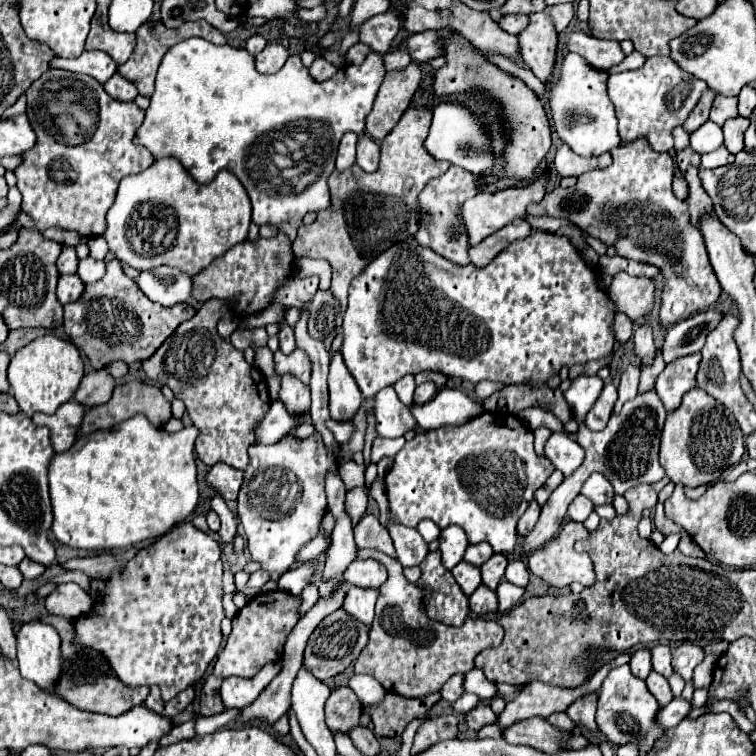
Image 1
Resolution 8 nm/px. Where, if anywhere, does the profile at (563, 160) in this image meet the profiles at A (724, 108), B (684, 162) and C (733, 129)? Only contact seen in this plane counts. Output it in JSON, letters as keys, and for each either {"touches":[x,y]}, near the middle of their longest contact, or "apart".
{"A":"apart","B":"apart","C":"apart"}

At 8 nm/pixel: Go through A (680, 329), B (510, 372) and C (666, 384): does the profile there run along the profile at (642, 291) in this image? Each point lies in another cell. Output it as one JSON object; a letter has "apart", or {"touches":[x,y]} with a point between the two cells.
{"A":"apart","B":{"touches":[613,300]},"C":"apart"}

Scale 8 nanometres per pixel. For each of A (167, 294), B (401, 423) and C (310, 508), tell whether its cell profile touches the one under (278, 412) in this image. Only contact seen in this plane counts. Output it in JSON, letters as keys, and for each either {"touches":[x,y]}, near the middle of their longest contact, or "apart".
{"A":"apart","B":"apart","C":{"touches":[271,443]}}

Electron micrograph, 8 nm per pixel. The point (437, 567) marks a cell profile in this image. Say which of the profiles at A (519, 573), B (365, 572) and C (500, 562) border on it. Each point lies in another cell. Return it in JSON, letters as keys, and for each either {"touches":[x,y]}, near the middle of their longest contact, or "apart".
{"A":"apart","B":"apart","C":"apart"}

